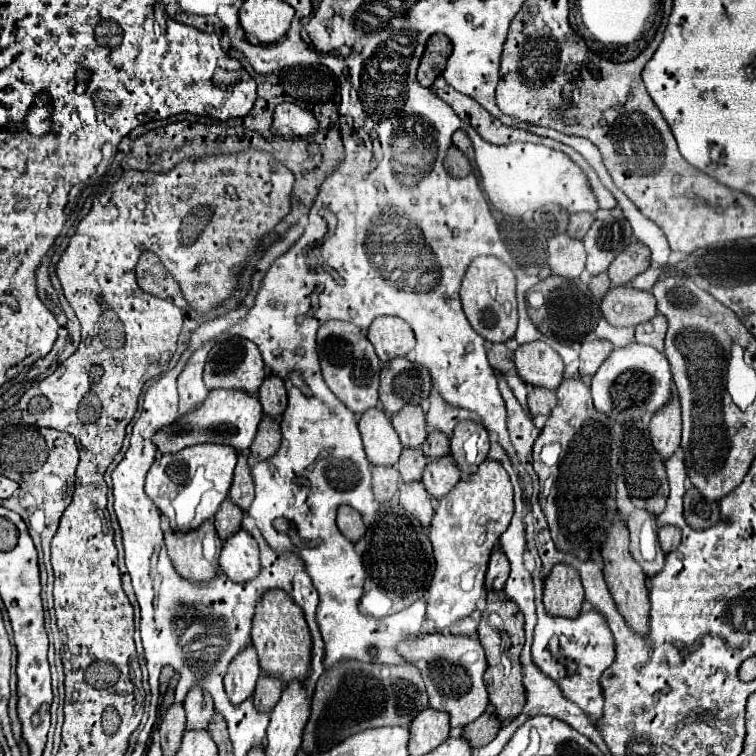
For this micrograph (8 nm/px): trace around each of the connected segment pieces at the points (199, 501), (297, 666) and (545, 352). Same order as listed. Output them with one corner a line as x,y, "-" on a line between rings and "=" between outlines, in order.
198,444
154,460
146,476
146,494
154,500
158,510
168,516
172,530
188,532
214,518
228,496
236,456
236,450
224,444
=
268,590
256,606
254,624
252,624
252,640
258,650
260,666
268,674
282,676
282,682
288,684
292,678
306,678
312,658
312,638
308,632
308,624
304,620
302,608
284,592
284,590
=
536,340
530,344
520,344
514,352
514,364
518,376
530,386
544,386
556,390
562,382
562,358
546,342

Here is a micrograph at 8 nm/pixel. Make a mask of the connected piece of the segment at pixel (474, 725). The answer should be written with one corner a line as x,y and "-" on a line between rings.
486,710
478,720
470,722
464,728
462,736
466,736
470,740
472,748
480,748
480,746
486,746
488,742
492,742
500,728
502,728
502,720
498,720
496,712
494,710

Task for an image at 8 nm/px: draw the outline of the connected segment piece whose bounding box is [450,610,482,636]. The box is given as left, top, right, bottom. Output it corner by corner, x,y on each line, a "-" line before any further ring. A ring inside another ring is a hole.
474,610
474,612
468,614
466,618
462,618
462,622
454,622
454,626
450,626
450,632
452,632
452,634
466,634
466,636
476,634
480,616
482,616
482,612
480,612
480,610

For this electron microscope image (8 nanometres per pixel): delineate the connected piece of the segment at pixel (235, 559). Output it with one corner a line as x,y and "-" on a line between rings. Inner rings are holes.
240,528
230,538
224,540
220,554
220,570
232,582
240,582
240,584
258,576
260,570
258,544
246,530

